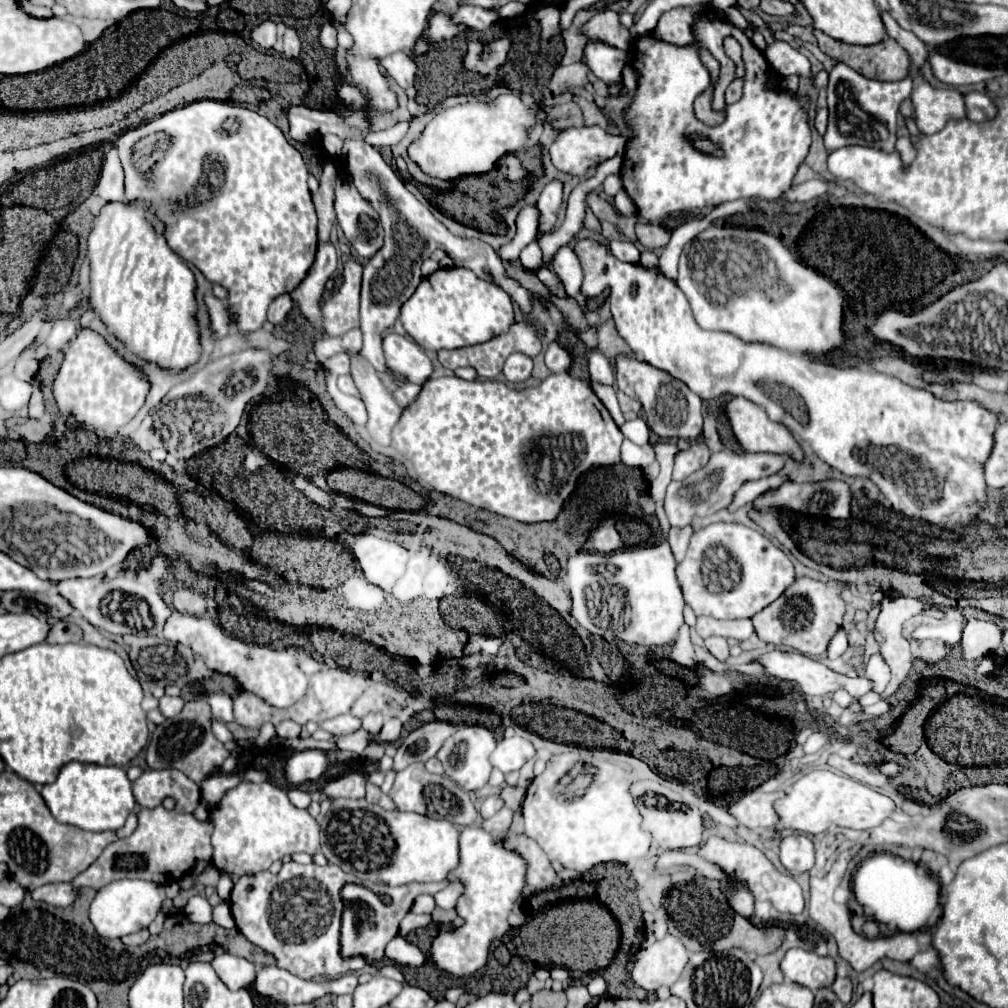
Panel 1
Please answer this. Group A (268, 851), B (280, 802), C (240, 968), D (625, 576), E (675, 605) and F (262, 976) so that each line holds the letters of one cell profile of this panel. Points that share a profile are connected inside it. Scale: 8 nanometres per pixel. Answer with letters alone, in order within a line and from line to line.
A B
C
D E
F

